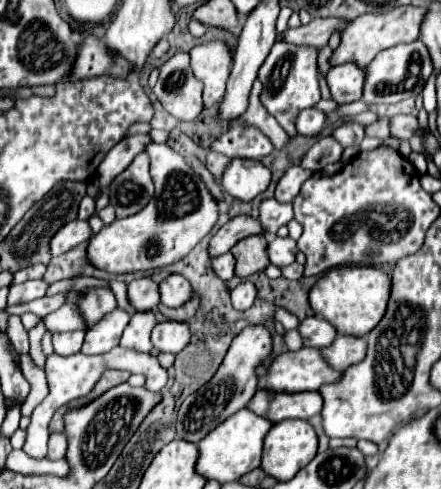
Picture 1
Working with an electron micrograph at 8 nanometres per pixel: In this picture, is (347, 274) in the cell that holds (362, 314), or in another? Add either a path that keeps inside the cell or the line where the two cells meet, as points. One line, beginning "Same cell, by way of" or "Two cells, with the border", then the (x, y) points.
Same cell, by way of (351, 294)

